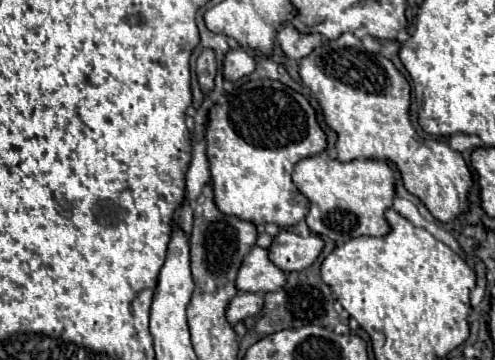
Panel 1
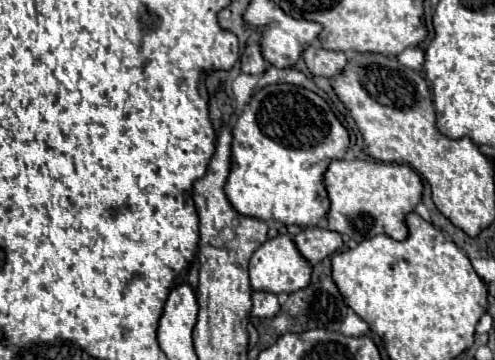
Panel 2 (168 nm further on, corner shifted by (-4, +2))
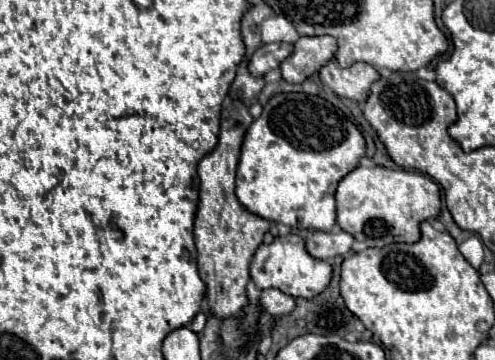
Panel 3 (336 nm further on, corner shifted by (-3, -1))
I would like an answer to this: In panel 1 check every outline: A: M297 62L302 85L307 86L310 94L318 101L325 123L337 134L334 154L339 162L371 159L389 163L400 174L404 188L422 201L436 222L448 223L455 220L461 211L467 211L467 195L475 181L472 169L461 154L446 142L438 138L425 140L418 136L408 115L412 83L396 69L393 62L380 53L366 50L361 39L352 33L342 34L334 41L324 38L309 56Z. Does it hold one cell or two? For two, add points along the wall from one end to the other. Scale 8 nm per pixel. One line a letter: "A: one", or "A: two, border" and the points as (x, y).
A: one

